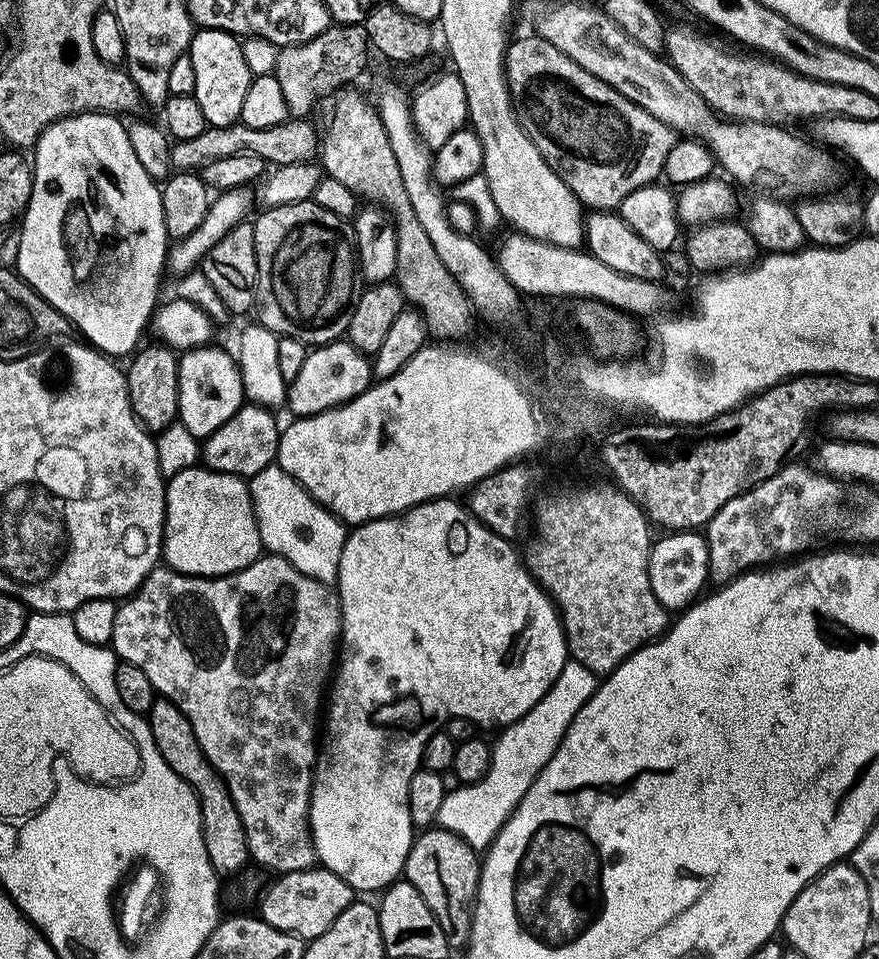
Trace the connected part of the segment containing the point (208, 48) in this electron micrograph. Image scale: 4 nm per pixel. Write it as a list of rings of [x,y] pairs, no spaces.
[[[213,28],[200,30],[192,37],[190,55],[198,82],[195,98],[198,106],[202,106],[202,114],[206,114],[208,126],[232,128],[240,123],[242,106],[246,103],[246,94],[250,94],[254,79],[243,56],[241,41],[230,32],[219,32]]]

